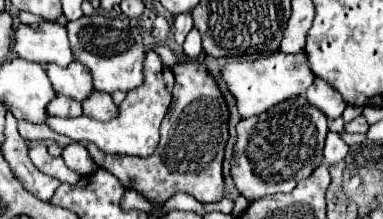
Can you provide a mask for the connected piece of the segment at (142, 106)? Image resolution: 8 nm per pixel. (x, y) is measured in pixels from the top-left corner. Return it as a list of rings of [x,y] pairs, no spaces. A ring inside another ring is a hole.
[[[148,51],[144,57],[144,85],[140,85],[140,89],[132,89],[132,93],[126,95],[126,99],[118,105],[118,115],[112,121],[92,121],[88,117],[60,119],[60,117],[46,115],[44,123],[54,133],[66,135],[72,141],[96,143],[96,147],[104,153],[148,157],[154,153],[154,149],[160,141],[158,129],[160,129],[160,123],[162,123],[162,119],[168,111],[168,105],[172,101],[172,87],[174,87],[172,69],[166,67],[154,51]]]

